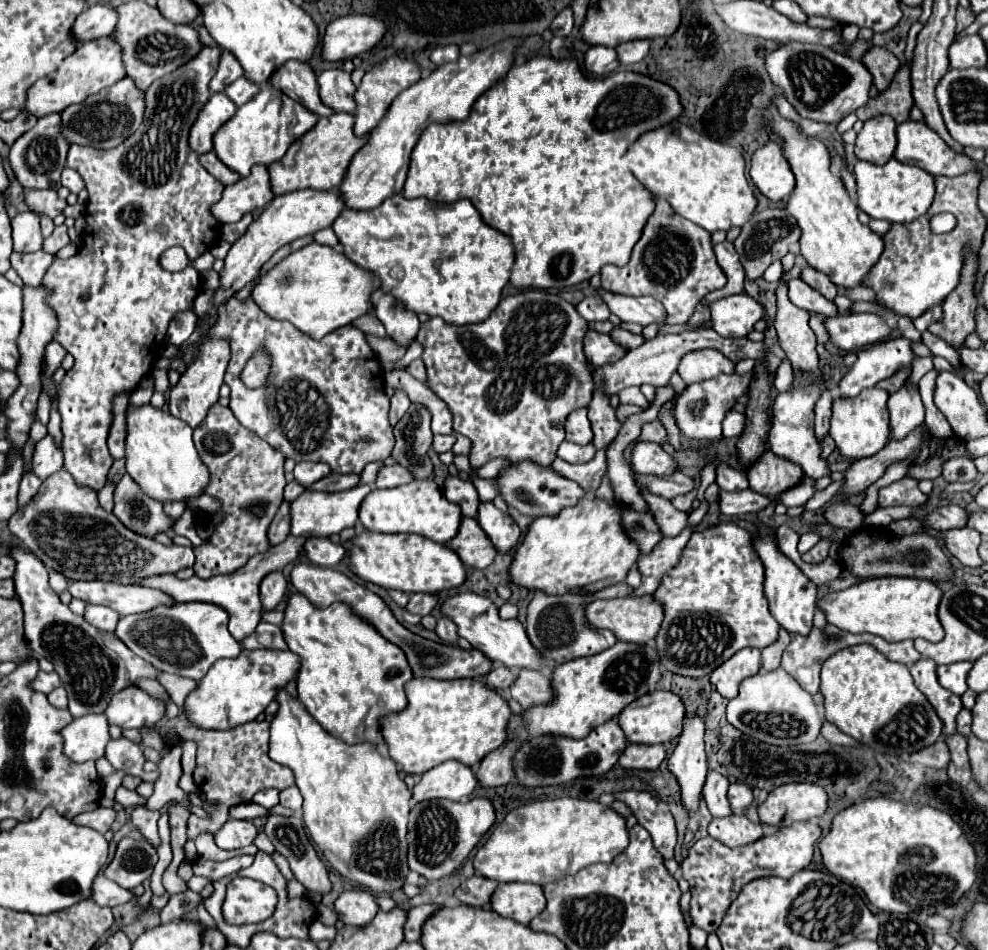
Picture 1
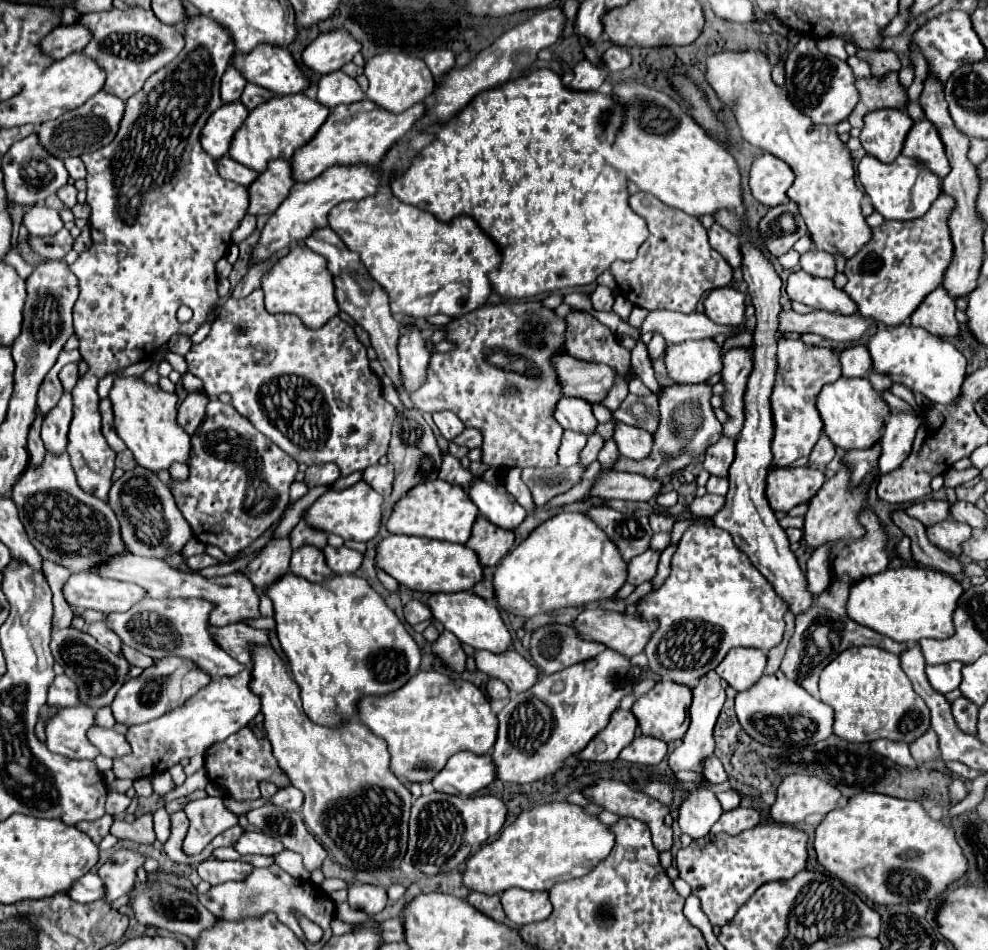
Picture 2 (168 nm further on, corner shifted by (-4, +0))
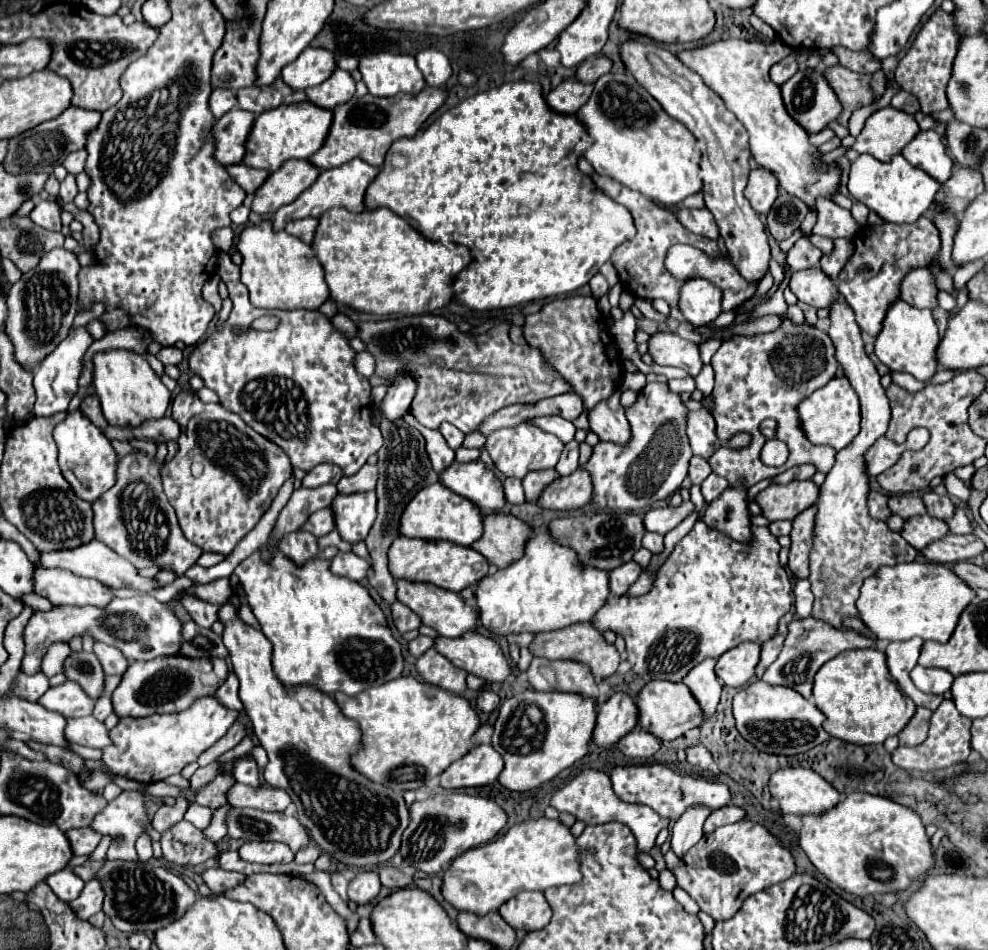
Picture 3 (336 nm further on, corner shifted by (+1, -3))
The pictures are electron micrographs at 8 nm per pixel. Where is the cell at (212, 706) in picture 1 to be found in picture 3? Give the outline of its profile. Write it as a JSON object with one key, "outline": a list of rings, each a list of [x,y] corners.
{"outline":[[[200,698],[200,702],[194,702],[188,710],[180,714],[120,718],[120,722],[108,732],[112,744],[102,748],[102,760],[120,776],[152,784],[172,774],[180,774],[186,764],[196,762],[198,756],[214,742],[218,742],[234,722],[236,714],[220,706],[216,698]]]}

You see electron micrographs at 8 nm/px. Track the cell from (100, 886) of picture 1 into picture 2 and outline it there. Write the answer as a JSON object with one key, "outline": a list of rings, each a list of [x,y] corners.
{"outline":[[[89,873],[89,875],[83,875],[75,883],[73,891],[69,891],[67,895],[77,903],[93,903],[99,899],[105,899],[105,885],[97,873]]]}

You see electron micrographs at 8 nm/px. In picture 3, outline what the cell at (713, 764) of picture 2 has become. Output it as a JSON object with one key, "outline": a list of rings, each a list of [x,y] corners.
{"outline":[[[702,744],[688,746],[688,748],[686,748],[686,760],[688,760],[692,766],[698,766],[698,768],[702,768],[702,770],[714,768],[714,760],[712,760],[712,756],[708,754],[708,750],[706,750]]]}

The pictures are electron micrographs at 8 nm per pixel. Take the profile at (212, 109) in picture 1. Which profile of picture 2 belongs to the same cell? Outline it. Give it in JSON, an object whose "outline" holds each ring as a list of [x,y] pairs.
{"outline":[[[225,103],[221,105],[211,119],[205,123],[203,131],[201,131],[201,147],[213,157],[219,159],[227,153],[229,143],[231,143],[231,135],[243,125],[245,117],[249,115],[249,111],[239,103]]]}

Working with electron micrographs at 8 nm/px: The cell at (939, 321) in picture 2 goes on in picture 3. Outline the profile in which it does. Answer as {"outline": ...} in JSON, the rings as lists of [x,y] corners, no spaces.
{"outline":[[[910,268],[900,284],[900,296],[914,306],[932,310],[938,306],[936,302],[936,282],[932,278],[930,268]]]}

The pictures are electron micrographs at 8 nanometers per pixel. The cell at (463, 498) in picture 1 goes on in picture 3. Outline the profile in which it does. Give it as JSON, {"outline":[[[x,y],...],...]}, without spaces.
{"outline":[[[406,414],[404,418],[410,426],[414,426],[416,430],[422,432],[424,440],[426,440],[426,452],[432,460],[432,466],[436,472],[442,472],[444,468],[450,466],[450,462],[454,460],[454,450],[444,442],[444,436],[438,432],[438,430],[432,430],[432,428],[426,428],[422,426],[412,414]]]}

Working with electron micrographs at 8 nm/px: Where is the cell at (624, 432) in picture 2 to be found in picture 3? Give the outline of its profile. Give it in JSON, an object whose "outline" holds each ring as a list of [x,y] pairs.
{"outline":[[[616,388],[616,392],[610,398],[606,398],[604,402],[598,402],[588,412],[590,430],[598,434],[600,440],[628,442],[628,420],[620,404],[620,394],[622,394],[620,388]]]}

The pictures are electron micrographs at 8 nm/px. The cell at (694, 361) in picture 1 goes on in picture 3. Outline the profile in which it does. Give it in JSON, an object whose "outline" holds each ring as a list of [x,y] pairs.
{"outline":[[[656,332],[648,338],[648,354],[660,366],[676,366],[686,370],[692,378],[702,370],[698,344],[670,332]]]}

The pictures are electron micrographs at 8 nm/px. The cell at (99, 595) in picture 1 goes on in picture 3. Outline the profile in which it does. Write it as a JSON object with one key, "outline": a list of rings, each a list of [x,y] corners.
{"outline":[[[36,568],[32,574],[34,592],[52,604],[70,606],[106,606],[112,600],[112,590],[98,580],[80,578],[60,568]]]}

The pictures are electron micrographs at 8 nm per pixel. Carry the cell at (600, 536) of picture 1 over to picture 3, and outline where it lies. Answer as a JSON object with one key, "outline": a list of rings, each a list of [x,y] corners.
{"outline":[[[542,528],[538,534],[534,534],[524,550],[524,556],[510,564],[504,570],[498,570],[496,574],[490,574],[482,578],[476,584],[476,610],[480,616],[480,624],[498,634],[498,636],[508,636],[508,634],[542,634],[542,632],[554,632],[560,628],[566,628],[576,622],[588,622],[600,610],[600,606],[606,604],[606,598],[610,594],[608,588],[608,574],[606,570],[592,570],[592,568],[582,568],[576,562],[576,554],[572,554],[568,548],[558,546],[548,538],[548,530]]]}

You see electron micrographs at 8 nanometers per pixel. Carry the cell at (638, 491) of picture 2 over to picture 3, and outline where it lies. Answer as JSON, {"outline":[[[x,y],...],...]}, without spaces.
{"outline":[[[576,470],[570,476],[556,478],[548,484],[540,498],[536,500],[538,506],[548,510],[574,510],[586,506],[592,496],[592,482],[584,470]]]}

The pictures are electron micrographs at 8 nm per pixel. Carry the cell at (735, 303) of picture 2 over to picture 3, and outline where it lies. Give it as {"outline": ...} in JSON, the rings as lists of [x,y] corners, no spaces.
{"outline":[[[690,278],[680,288],[678,308],[692,326],[704,326],[720,314],[722,294],[702,278]]]}

